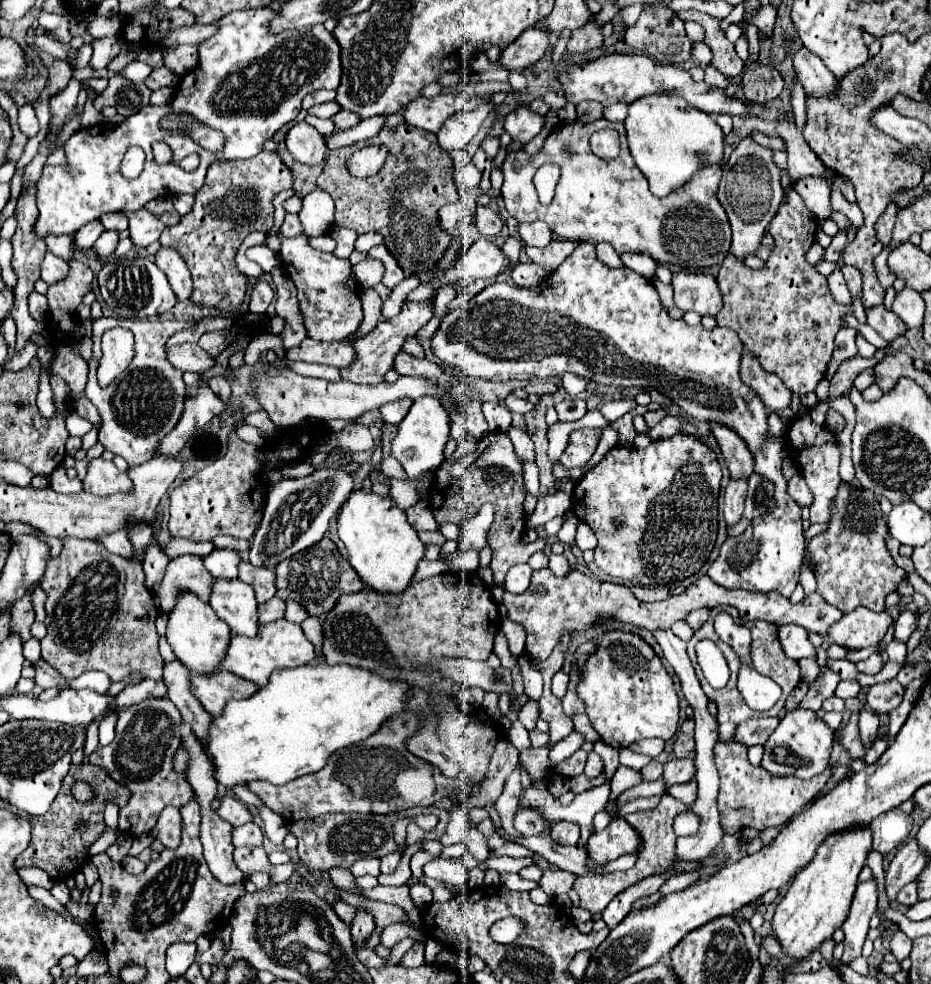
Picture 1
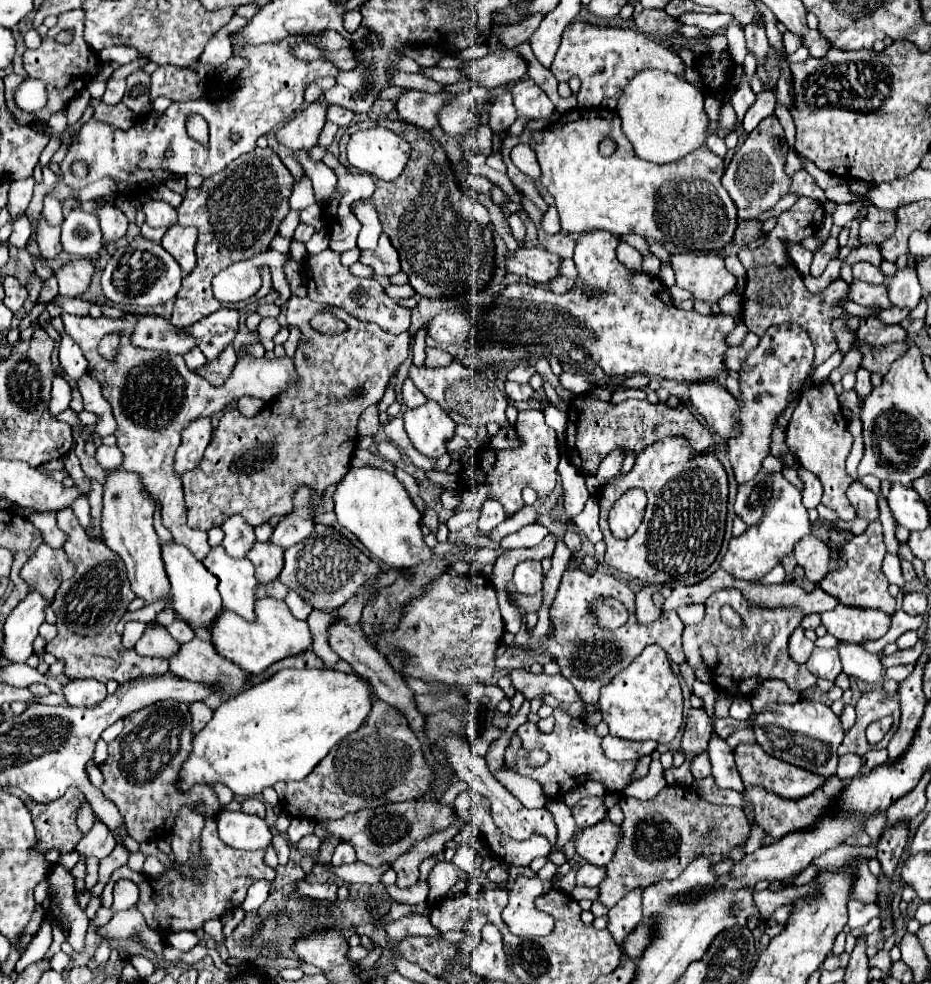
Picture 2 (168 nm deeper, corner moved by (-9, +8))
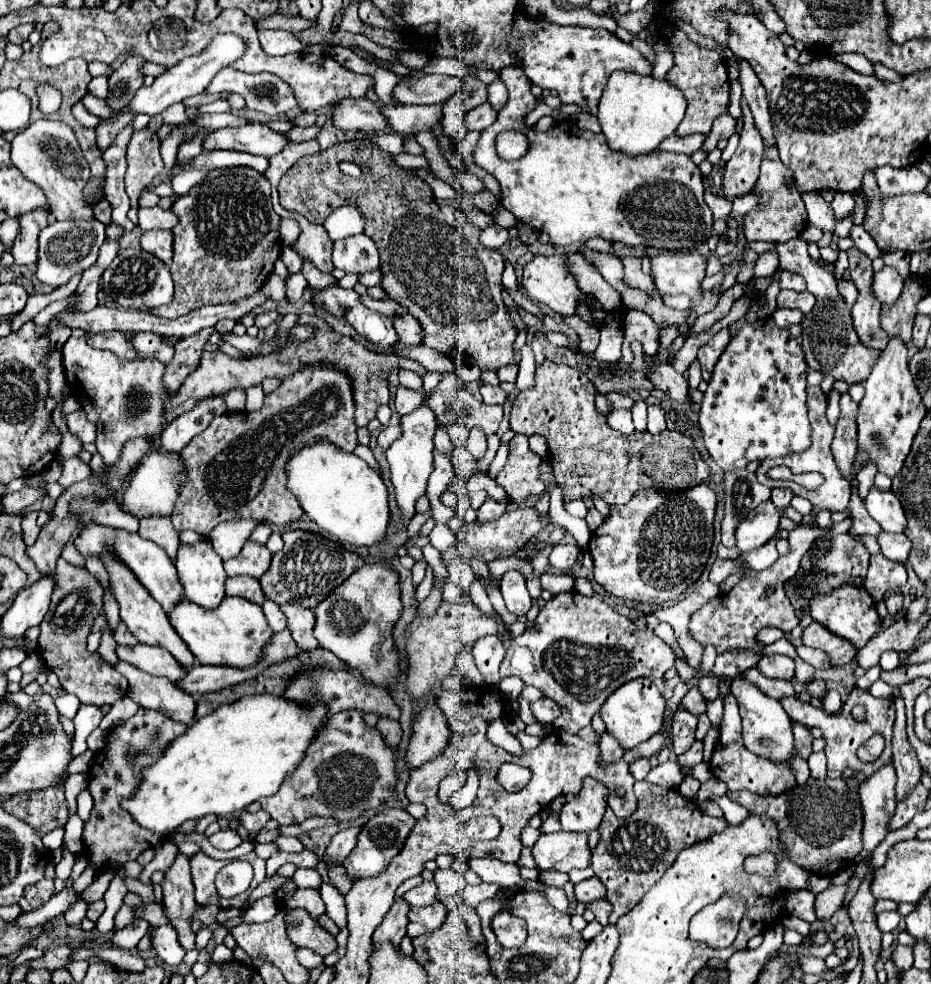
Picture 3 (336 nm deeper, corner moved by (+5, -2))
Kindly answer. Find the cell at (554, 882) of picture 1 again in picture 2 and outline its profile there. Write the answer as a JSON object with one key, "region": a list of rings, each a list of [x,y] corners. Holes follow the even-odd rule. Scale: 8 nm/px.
{"region":[[[585,863],[579,871],[577,871],[577,885],[585,885],[585,887],[599,887],[599,883],[605,879],[607,871],[605,867],[595,867]]]}

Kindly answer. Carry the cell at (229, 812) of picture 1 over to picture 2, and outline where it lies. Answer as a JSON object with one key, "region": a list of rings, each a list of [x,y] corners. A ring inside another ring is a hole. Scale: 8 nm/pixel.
{"region":[[[255,797],[245,799],[245,801],[243,801],[243,805],[241,805],[241,811],[243,811],[243,813],[247,813],[247,815],[265,817],[265,805],[263,805],[259,799],[255,799]]]}

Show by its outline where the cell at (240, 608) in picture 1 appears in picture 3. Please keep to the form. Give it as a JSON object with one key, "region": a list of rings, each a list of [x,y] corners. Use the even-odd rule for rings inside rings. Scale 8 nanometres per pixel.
{"region":[[[199,541],[193,547],[181,543],[181,553],[175,559],[177,573],[185,585],[185,597],[203,609],[217,609],[225,599],[227,573],[221,557],[209,547],[209,541]]]}

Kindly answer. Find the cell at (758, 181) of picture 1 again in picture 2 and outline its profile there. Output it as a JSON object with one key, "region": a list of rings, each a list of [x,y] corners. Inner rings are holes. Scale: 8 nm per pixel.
{"region":[[[765,117],[745,139],[739,151],[733,155],[727,171],[723,173],[723,187],[727,189],[729,197],[737,205],[737,215],[741,219],[757,219],[763,211],[771,209],[791,185],[791,177],[785,175],[783,165],[787,157],[787,141],[783,127],[779,125],[777,117]]]}

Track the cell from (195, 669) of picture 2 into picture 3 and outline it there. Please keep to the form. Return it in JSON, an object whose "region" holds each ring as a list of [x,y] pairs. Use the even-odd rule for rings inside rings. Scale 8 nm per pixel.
{"region":[[[143,643],[135,647],[117,645],[117,657],[149,675],[167,677],[171,683],[179,681],[187,673],[187,669],[169,651],[153,645],[143,645]]]}

